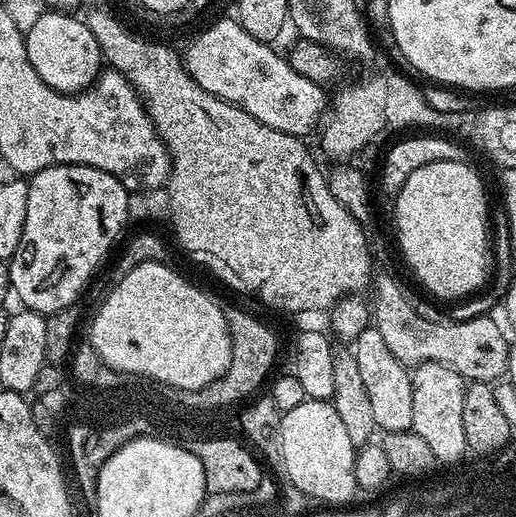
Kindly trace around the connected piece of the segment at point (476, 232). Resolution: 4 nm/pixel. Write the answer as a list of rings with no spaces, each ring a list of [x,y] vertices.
[[[439,160],[430,162],[426,166],[418,166],[410,178],[402,186],[402,190],[395,193],[396,200],[396,236],[400,239],[400,252],[404,255],[406,263],[412,267],[412,272],[433,292],[436,296],[445,296],[452,300],[455,296],[468,296],[471,292],[476,292],[488,280],[488,196],[484,193],[484,184],[480,181],[480,176],[464,160]]]

